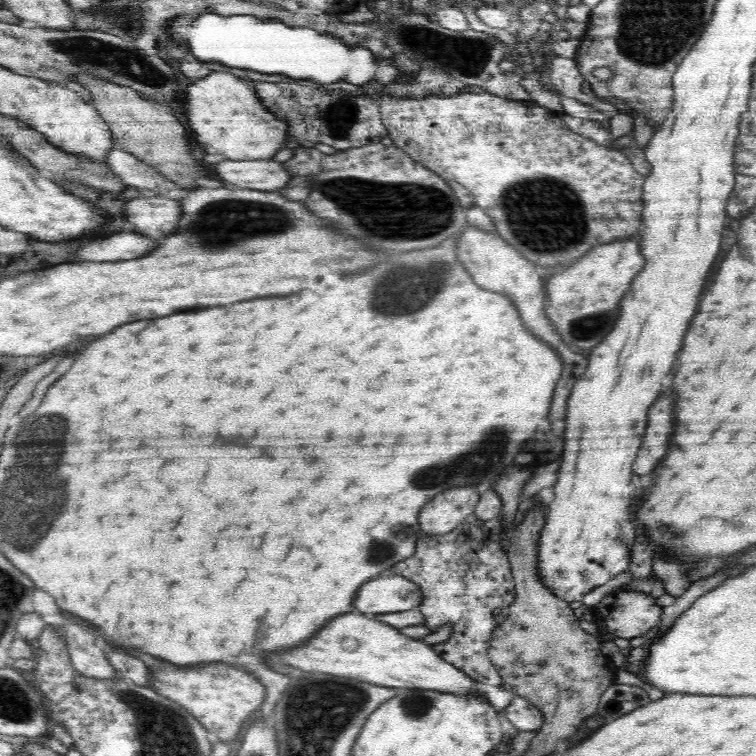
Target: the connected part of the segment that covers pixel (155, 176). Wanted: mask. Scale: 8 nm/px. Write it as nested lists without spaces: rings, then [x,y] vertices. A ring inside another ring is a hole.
[[[112,147],[107,154],[107,164],[122,182],[133,190],[152,191],[171,199],[186,193],[185,188],[174,184],[170,178],[157,172],[154,167],[142,162],[129,152]]]

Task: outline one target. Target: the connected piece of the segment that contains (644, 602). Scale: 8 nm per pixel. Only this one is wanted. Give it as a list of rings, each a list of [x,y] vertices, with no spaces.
[[[624,587],[607,594],[602,600],[590,609],[595,618],[602,618],[604,629],[614,637],[633,639],[644,636],[651,628],[660,622],[663,607],[655,603],[656,598],[640,591],[628,590]]]

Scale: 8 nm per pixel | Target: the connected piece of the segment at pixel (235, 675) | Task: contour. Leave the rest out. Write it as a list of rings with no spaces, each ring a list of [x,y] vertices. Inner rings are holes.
[[[144,656],[142,660],[148,665],[152,675],[150,687],[159,695],[181,704],[209,730],[212,738],[219,742],[228,744],[234,740],[240,734],[244,722],[258,711],[266,700],[267,688],[254,675],[223,662],[176,668],[173,664],[156,660],[152,656]]]

